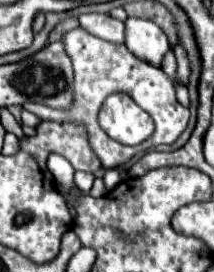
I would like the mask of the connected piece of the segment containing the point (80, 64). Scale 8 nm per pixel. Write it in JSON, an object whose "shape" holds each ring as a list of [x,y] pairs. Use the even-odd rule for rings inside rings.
{"shape":[[[73,29],[63,37],[65,49],[75,65],[75,91],[73,91],[73,103],[69,109],[51,109],[47,105],[39,103],[25,103],[23,107],[35,113],[39,119],[51,119],[51,121],[81,121],[89,129],[89,141],[93,145],[93,151],[101,159],[105,169],[117,169],[123,167],[127,161],[131,161],[137,153],[145,153],[157,145],[169,145],[179,139],[179,135],[185,131],[189,121],[189,109],[185,109],[177,97],[173,81],[159,69],[153,67],[141,59],[137,59],[125,45],[115,45],[109,41],[103,41],[85,29]],[[113,93],[125,93],[129,95],[139,107],[143,107],[155,121],[155,133],[149,137],[149,141],[137,145],[137,147],[125,147],[101,129],[97,121],[99,107],[103,101]]]}

